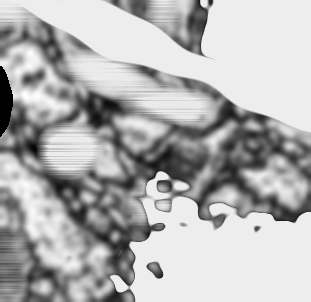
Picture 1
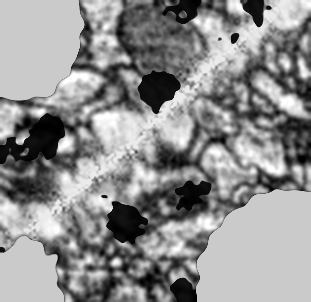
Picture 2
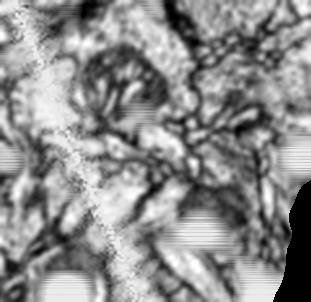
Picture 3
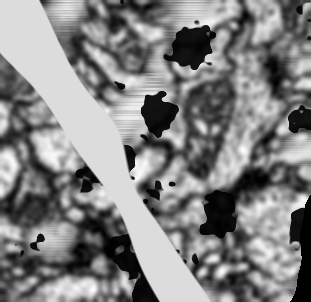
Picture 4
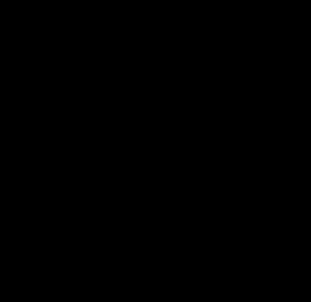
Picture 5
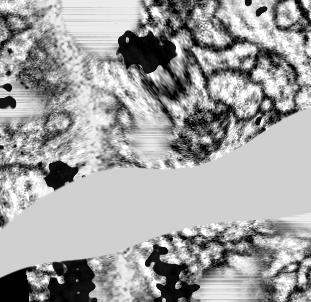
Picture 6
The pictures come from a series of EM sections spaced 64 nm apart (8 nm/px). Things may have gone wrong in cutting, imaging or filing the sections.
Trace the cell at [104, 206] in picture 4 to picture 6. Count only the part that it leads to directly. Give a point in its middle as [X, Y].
[129, 88]

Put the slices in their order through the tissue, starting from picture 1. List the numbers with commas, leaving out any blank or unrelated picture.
1, 2, 4, 3, 6

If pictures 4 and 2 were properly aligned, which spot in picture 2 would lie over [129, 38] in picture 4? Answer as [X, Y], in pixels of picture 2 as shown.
[218, 109]

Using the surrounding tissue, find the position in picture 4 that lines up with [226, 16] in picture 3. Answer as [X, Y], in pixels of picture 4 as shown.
[257, 228]

